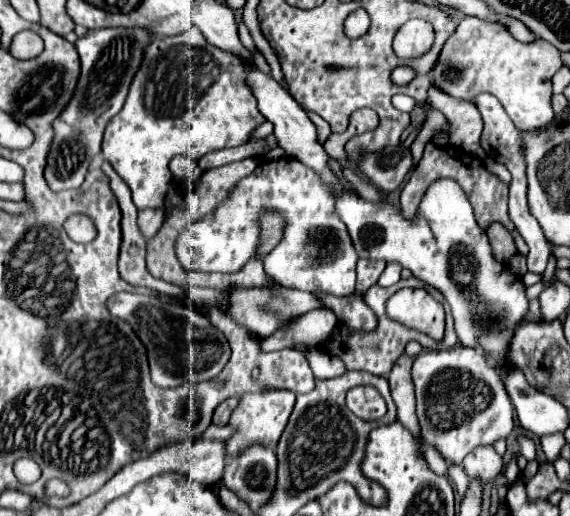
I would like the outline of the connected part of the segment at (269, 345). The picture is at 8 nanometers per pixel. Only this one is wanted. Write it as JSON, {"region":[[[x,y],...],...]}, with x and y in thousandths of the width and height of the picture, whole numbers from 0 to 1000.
{"region":[[[554,599],[526,618],[512,622],[505,634],[488,638],[481,649],[460,657],[460,680],[484,680],[509,672],[512,665],[540,665],[540,672],[558,672],[589,638],[589,610],[582,599]]]}

